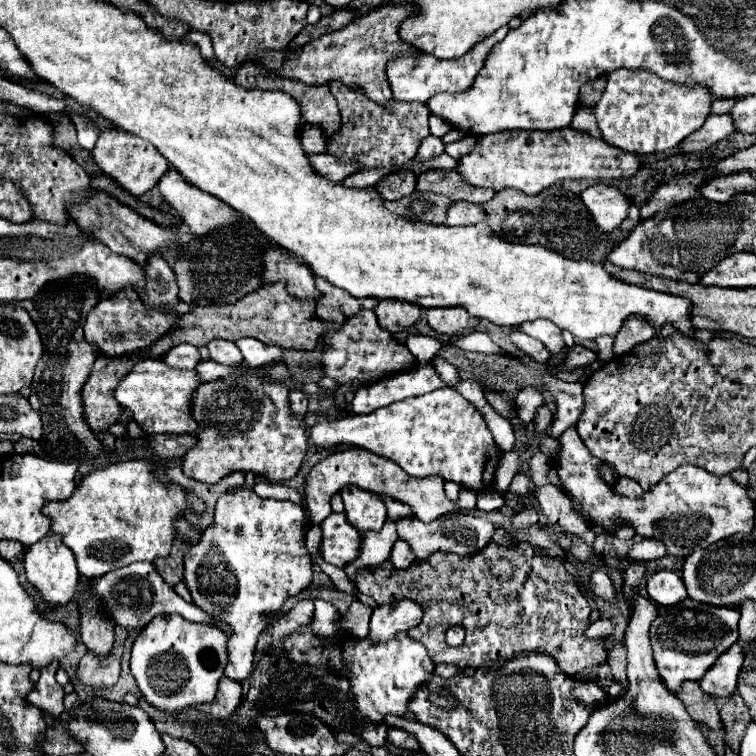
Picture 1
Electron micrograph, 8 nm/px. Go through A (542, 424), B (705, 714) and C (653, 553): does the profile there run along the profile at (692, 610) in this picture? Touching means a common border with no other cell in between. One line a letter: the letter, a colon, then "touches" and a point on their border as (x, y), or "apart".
A: apart
B: touches (684, 682)
C: apart

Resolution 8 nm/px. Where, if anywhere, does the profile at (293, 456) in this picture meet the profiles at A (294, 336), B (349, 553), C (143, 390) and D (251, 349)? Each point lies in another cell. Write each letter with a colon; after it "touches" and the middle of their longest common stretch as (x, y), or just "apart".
A: apart
B: apart
C: touches (190, 411)
D: touches (256, 368)

